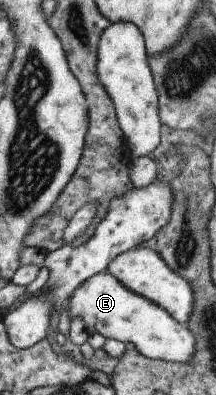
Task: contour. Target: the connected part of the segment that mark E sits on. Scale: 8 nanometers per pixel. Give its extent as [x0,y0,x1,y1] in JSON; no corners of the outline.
[65,271,194,364]

